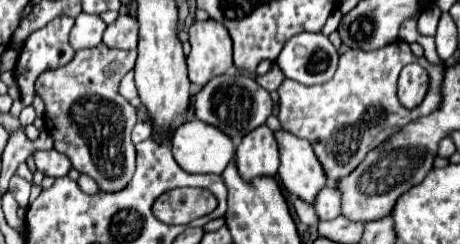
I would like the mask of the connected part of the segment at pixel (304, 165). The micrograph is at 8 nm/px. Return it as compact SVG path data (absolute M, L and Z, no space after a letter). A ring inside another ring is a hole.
M277 130L275 140L281 154L279 180L291 194L313 202L315 194L325 186L325 174L311 144L285 130Z

